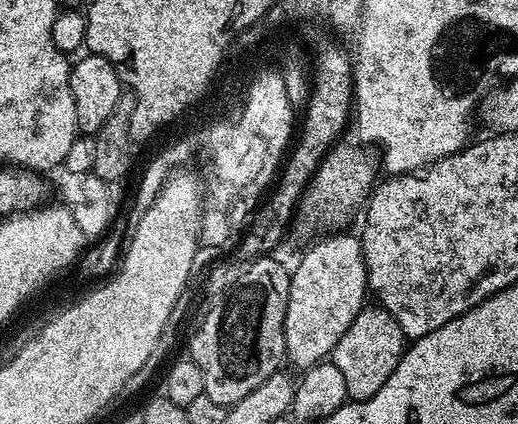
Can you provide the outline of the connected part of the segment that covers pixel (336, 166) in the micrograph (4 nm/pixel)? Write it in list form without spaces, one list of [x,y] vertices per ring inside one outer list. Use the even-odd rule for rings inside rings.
[[[339,143],[331,149],[330,153],[320,163],[320,167],[316,171],[316,175],[310,181],[310,185],[306,188],[306,194],[298,203],[296,210],[296,229],[303,233],[304,236],[313,238],[315,235],[326,235],[331,231],[341,230],[354,217],[354,212],[361,210],[367,204],[368,198],[375,188],[374,181],[374,165],[376,169],[376,157],[374,157],[369,148],[363,147],[361,144],[345,145]]]

